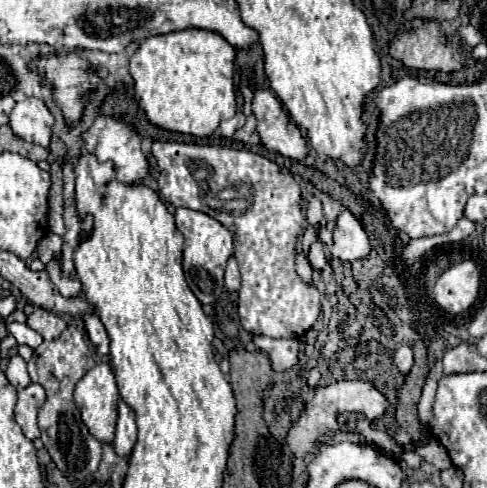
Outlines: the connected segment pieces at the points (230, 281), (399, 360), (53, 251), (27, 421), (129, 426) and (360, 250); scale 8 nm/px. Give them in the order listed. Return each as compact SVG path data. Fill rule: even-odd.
M234 258L228 260L228 266L226 266L226 290L230 292L236 292L240 288L240 272L238 272L238 264Z
M400 344L394 352L394 364L398 366L398 370L406 376L414 364L414 356L412 356L412 348L406 344Z
M48 232L48 234L38 242L38 248L36 248L38 258L40 258L44 264L48 264L54 256L60 254L60 246L62 246L62 238L60 238L58 234L54 234L54 232Z
M28 384L24 390L17 393L15 420L22 426L24 436L28 436L30 440L40 436L36 416L38 416L40 406L44 404L44 400L46 400L46 394L40 384Z
M120 400L118 404L118 424L116 424L116 438L114 450L120 456L128 456L136 444L136 416L134 410Z
M344 210L336 220L334 244L330 248L332 256L340 258L342 262L354 262L354 260L366 258L370 250L372 246L362 224L354 218L350 210Z

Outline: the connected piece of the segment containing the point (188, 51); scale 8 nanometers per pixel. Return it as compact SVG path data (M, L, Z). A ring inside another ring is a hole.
M186 28L160 36L148 36L130 60L130 74L136 82L134 96L140 108L146 112L148 120L164 130L184 132L192 136L210 136L218 124L236 114L236 94L234 94L234 46L228 44L224 36L212 30Z

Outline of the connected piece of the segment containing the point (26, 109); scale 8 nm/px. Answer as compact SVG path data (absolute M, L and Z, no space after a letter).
M34 96L16 102L10 114L10 128L16 136L20 136L26 142L46 146L49 152L52 126L54 126L52 112L40 98Z

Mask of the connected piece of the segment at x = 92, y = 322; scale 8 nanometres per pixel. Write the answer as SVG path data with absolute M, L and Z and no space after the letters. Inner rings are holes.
M88 314L88 316L84 318L84 324L86 324L86 332L88 332L88 338L90 338L90 342L94 344L96 352L98 352L100 356L108 356L108 352L110 352L108 344L110 344L110 340L108 340L106 328L102 326L100 318L98 318L96 314Z

